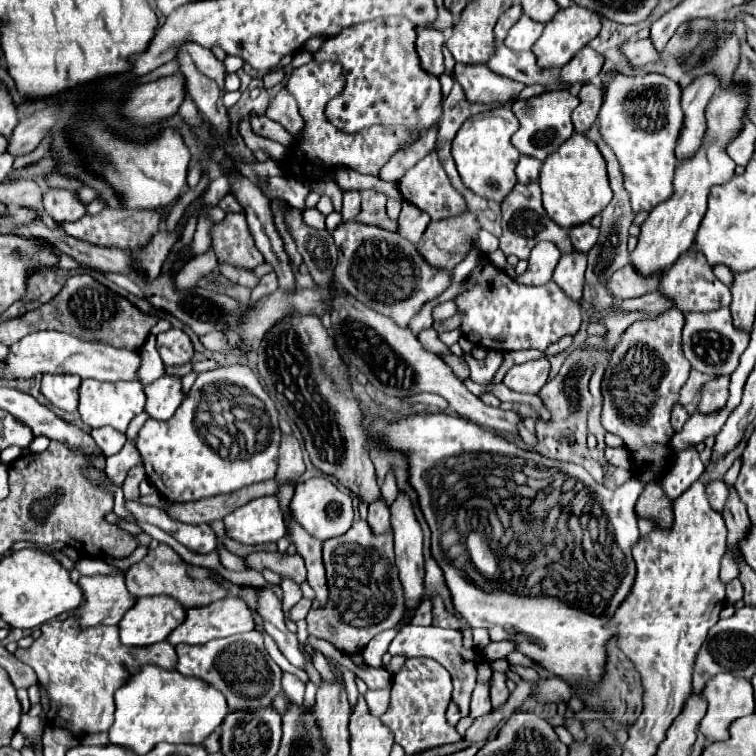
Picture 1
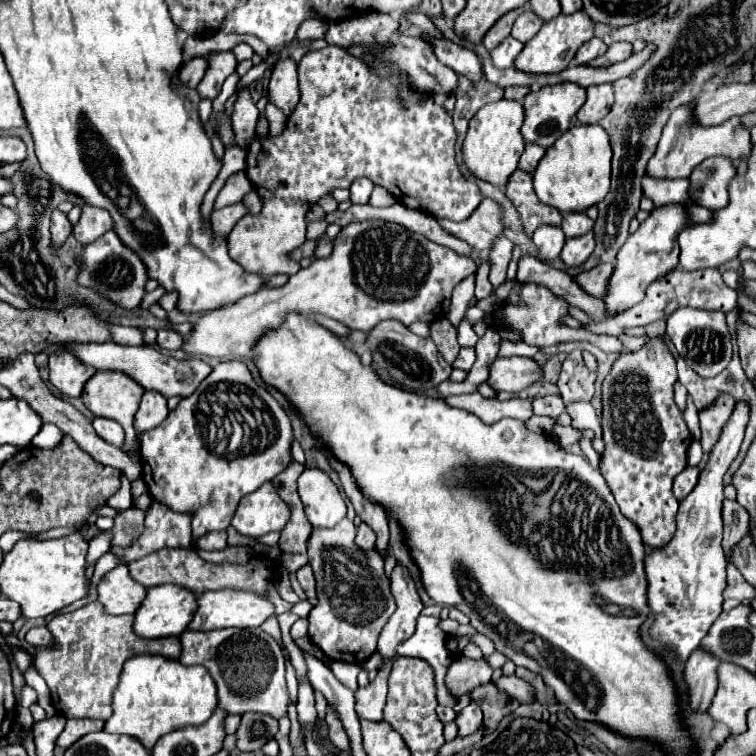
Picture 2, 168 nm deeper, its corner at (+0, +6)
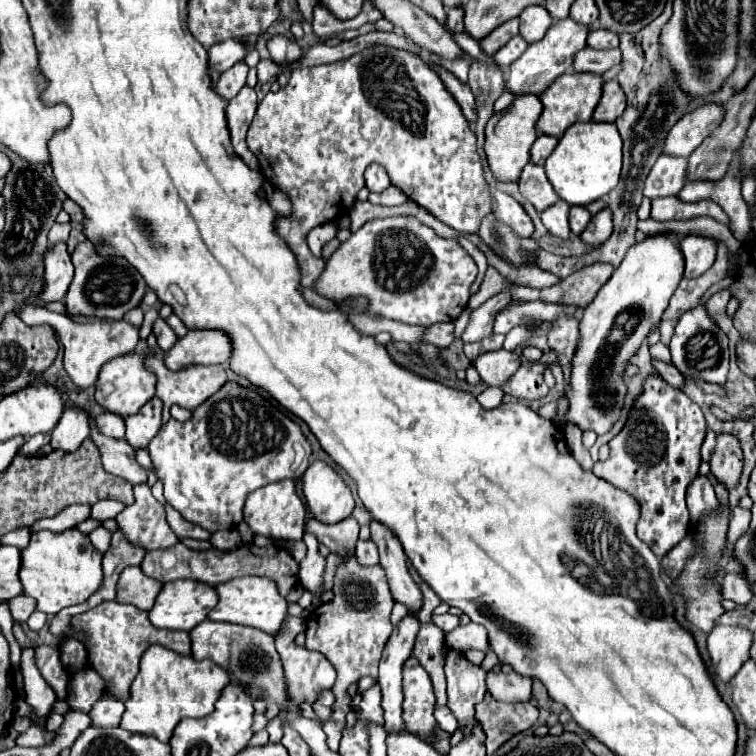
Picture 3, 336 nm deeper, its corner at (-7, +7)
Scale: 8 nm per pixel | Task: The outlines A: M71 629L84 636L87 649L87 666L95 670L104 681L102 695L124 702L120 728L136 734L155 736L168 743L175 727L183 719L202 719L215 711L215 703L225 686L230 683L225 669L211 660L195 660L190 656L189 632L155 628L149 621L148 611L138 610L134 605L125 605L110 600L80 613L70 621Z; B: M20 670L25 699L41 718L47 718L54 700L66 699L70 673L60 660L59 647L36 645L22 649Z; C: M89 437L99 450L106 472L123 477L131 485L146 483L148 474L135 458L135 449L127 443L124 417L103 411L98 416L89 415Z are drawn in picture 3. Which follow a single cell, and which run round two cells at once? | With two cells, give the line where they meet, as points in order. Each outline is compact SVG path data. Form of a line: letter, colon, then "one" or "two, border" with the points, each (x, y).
A: two, border (189, 655), (159, 643), (152, 644), (140, 656), (138, 671), (124, 702)
B: two, border (33, 648), (34, 664), (57, 698)
C: two, border (95, 417), (95, 425), (104, 435), (123, 439)

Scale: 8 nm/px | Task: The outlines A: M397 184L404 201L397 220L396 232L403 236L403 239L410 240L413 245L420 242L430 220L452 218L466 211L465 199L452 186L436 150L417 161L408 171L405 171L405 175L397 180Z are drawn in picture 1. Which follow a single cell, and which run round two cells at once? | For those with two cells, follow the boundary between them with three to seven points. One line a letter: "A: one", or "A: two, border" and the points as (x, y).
A: two, border (404, 200), (415, 204), (431, 219)

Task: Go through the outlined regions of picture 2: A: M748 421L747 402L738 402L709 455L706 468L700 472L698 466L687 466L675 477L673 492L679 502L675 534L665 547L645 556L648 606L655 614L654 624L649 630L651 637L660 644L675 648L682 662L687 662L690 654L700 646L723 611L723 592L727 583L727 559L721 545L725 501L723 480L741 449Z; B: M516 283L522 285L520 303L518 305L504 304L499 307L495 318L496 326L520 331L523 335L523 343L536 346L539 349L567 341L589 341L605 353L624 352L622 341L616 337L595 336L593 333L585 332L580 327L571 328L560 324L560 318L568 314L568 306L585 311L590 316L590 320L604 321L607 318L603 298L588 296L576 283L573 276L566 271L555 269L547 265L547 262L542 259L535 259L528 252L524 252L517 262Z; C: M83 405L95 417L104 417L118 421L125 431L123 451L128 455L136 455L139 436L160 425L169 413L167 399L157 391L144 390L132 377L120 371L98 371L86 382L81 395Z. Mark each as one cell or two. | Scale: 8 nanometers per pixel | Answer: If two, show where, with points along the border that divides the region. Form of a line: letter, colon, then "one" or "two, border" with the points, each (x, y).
A: two, border (700, 472), (692, 492), (679, 502)
B: two, border (522, 285), (524, 283), (541, 284), (569, 305)
C: two, border (145, 390), (133, 415), (132, 428), (137, 437)

